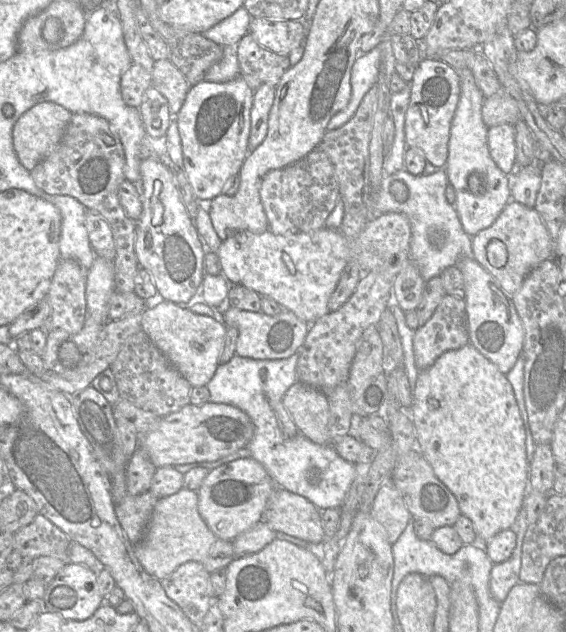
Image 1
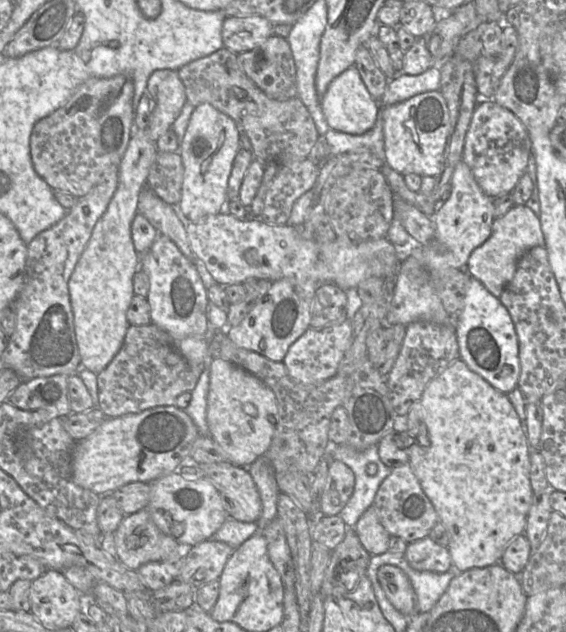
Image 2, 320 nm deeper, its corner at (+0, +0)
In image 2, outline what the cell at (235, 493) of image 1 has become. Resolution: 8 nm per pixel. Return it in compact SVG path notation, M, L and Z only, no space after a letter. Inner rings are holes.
M171 473L151 482L150 486L150 501L146 509L158 529L166 535L170 536L174 523L182 526L183 532L176 539L181 545L193 547L210 539L230 517L221 494L206 477L186 480L181 474Z

